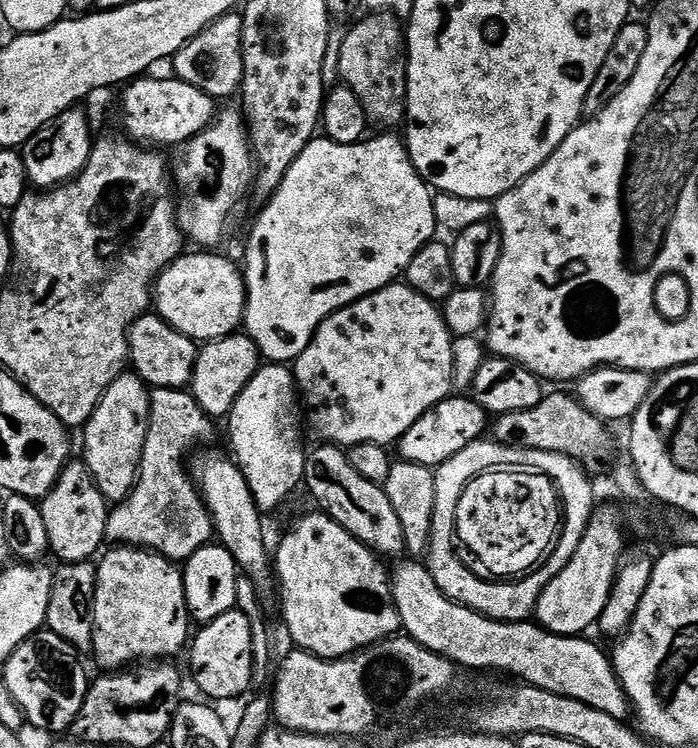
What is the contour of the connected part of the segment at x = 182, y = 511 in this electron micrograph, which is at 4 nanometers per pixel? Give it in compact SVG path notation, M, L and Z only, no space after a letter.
M154 388L150 393L150 426L146 434L146 446L142 450L140 472L136 475L132 492L109 511L106 537L116 546L147 548L149 552L157 552L167 560L183 562L191 558L199 548L205 548L214 536L212 516L186 467L186 461L201 446L211 445L208 443L216 428L212 425L215 424L213 417L205 414L202 406L198 406L191 391L183 388Z

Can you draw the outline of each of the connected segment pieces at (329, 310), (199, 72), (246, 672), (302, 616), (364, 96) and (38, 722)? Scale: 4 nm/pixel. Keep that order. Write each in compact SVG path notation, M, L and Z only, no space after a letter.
M376 134L372 141L359 144L339 144L327 138L313 138L294 158L290 170L286 170L286 178L277 186L274 195L267 197L264 209L248 236L248 253L244 260L248 265L243 265L244 288L247 290L246 302L244 303L243 331L258 346L261 357L273 364L291 365L310 346L318 326L326 322L338 310L350 306L363 296L369 296L372 292L382 290L388 284L395 284L404 275L404 271L410 266L414 254L422 250L422 246L433 243L435 232L438 232L436 215L434 214L434 192L428 187L427 182L418 174L413 166L412 159L408 153L408 145L403 139L400 140L396 134Z
M233 10L227 16L218 18L202 34L198 34L182 50L178 50L170 61L175 79L190 82L190 86L198 86L206 94L217 101L224 102L227 96L241 91L244 82L244 17L239 11Z
M233 610L222 614L222 618L214 618L214 622L203 625L199 629L200 633L193 635L190 640L190 652L192 648L192 680L194 683L200 687L200 692L204 696L209 696L209 701L215 702L214 700L236 700L239 698L243 692L247 693L251 686L251 672L252 672L252 652L251 652L251 620L246 616L246 614Z
M316 510L313 511L313 516L304 516L300 521L297 522L296 525L293 526L292 529L289 530L288 533L284 536L284 541L281 542L277 548L274 548L274 580L278 585L278 592L280 588L280 612L284 615L284 624L288 627L288 632L292 635L292 640L297 649L309 652L312 656L320 656L323 660L338 660L341 656L350 656L353 652L360 652L363 648L368 648L372 644L377 644L379 640L386 640L389 636L397 635L401 631L400 627L400 619L398 618L398 610L396 609L396 603L392 601L392 581L390 579L389 569L384 569L380 563L382 563L381 557L377 555L377 553L373 552L371 548L368 548L362 542L358 542L358 538L354 538L354 534L350 534L347 532L345 528L342 526L338 526L338 522L334 522L334 518L330 518L329 516L325 516L323 512Z
M388 12L365 17L365 20L357 19L357 24L344 33L339 59L340 79L343 87L358 94L358 102L362 102L369 125L376 127L377 124L380 130L396 130L399 124L401 127L405 123L408 111L406 32L401 21Z
M41 630L22 642L18 650L2 666L2 679L10 690L14 702L24 712L29 725L44 732L65 732L82 710L82 702L88 693L90 675L84 669L81 653L71 648L58 634Z

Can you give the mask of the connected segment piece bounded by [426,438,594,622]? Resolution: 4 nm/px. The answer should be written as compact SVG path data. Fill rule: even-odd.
M488 438L475 440L470 446L466 446L466 450L454 454L454 458L450 458L445 464L435 469L435 473L436 501L434 502L434 518L432 519L432 542L426 556L426 564L431 568L432 576L438 582L442 594L446 594L446 598L450 598L454 602L465 604L470 610L481 612L483 616L489 616L492 620L527 621L536 611L536 603L542 589L564 569L566 562L570 562L574 550L578 550L578 542L594 511L594 503L592 504L593 481L592 484L588 481L591 479L576 461L566 458L562 454L550 454L542 450L507 448ZM508 463L531 465L533 468L544 469L546 475L555 477L559 488L564 491L563 500L566 502L568 521L560 548L557 548L556 554L552 560L549 560L548 567L544 568L544 571L524 581L524 584L500 588L492 584L483 584L465 572L465 568L461 568L460 563L456 563L456 559L453 557L453 547L450 546L449 539L452 536L454 522L457 521L456 500L461 499L461 491L469 477L477 476L477 473L485 473L485 469L492 468L492 465Z

